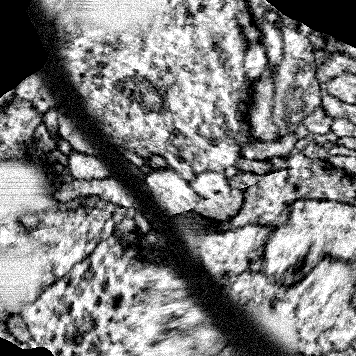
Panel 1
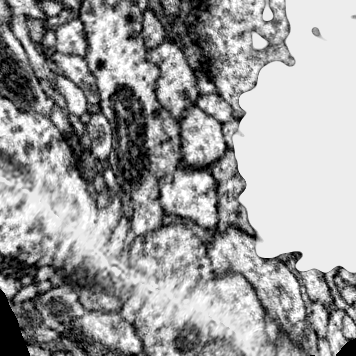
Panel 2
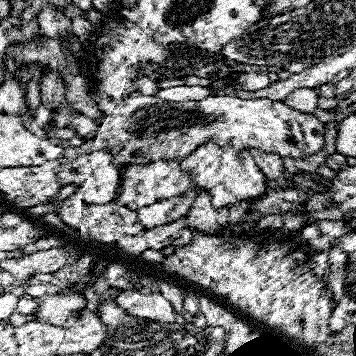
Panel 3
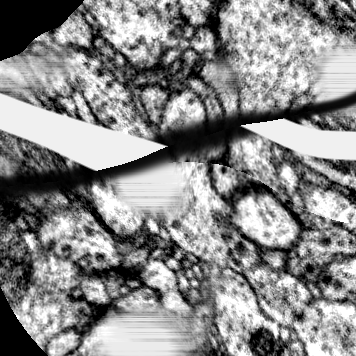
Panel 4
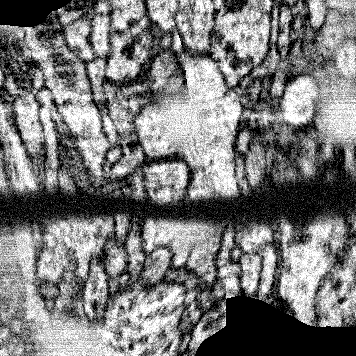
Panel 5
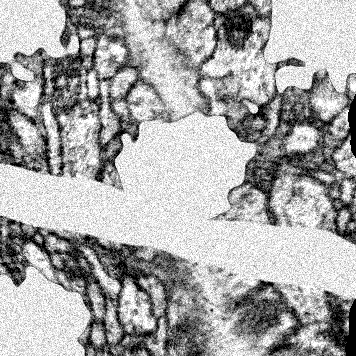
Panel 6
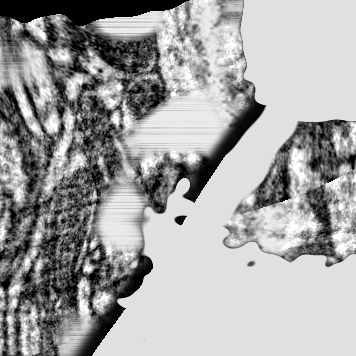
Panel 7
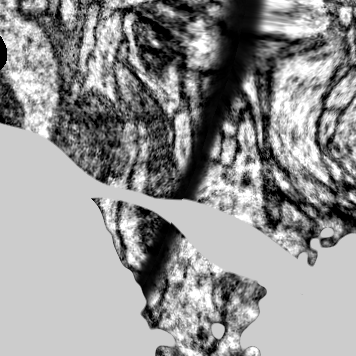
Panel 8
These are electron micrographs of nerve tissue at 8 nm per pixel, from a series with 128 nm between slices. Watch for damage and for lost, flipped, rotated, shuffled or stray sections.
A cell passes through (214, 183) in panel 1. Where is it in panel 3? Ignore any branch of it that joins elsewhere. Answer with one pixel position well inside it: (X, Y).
(159, 211)

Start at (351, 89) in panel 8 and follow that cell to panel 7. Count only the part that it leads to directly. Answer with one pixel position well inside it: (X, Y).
(346, 140)

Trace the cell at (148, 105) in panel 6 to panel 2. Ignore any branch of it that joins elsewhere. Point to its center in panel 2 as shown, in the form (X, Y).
(192, 193)

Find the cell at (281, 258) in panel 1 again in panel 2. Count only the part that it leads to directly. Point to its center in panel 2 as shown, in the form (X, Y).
(278, 288)

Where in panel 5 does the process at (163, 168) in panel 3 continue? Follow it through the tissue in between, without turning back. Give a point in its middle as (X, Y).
(166, 179)

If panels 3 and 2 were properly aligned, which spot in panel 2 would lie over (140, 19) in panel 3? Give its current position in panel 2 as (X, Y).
(31, 232)

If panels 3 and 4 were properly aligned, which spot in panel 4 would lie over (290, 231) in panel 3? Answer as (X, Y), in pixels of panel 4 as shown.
(200, 38)

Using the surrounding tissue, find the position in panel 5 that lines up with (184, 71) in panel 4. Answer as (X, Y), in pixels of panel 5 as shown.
(135, 278)

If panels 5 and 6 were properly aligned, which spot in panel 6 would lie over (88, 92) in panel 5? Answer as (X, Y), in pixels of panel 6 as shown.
(87, 86)

